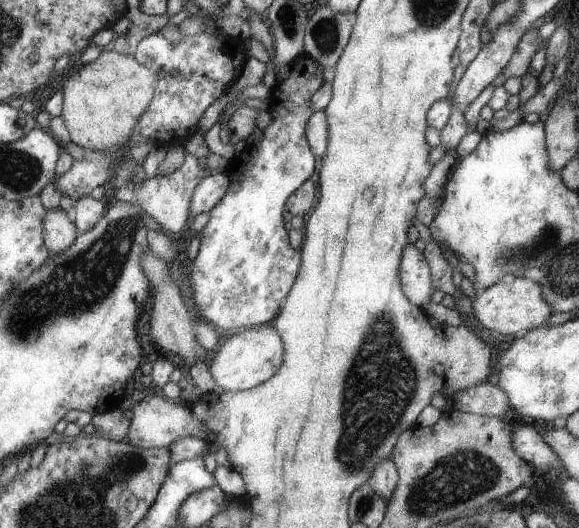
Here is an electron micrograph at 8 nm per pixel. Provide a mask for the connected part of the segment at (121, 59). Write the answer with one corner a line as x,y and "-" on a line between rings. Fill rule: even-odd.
101,49
98,58
83,64
83,68
63,83
63,110
61,116
71,135
71,142
86,151
112,151
127,144
138,125
143,112
150,107
158,74
145,68
133,56

